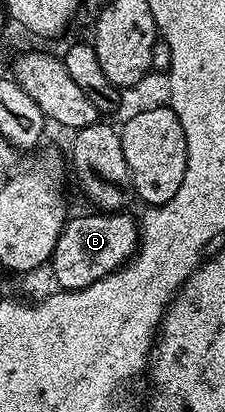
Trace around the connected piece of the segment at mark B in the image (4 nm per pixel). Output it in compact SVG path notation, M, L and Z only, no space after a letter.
M128 211L92 213L94 216L77 216L66 219L65 229L55 242L51 269L57 279L56 287L61 290L86 288L99 278L107 278L117 268L121 268L136 252L139 243L139 224L128 215Z

